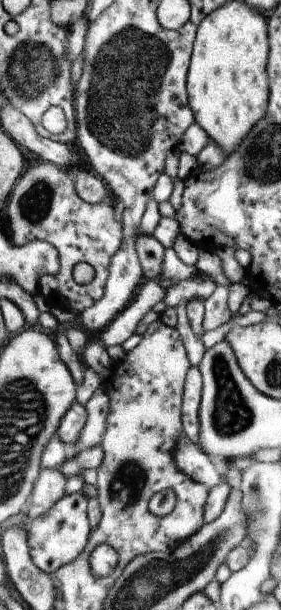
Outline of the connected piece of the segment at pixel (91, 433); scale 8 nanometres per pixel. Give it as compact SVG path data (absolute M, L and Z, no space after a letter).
M105 388L97 390L95 396L85 404L85 408L89 410L89 426L85 426L85 438L81 438L81 442L75 448L71 448L69 458L83 450L93 450L93 446L101 446L105 438L109 408L111 408L111 398L105 392Z

